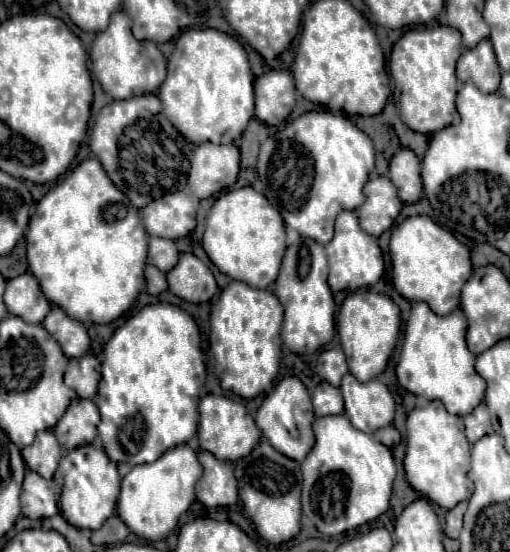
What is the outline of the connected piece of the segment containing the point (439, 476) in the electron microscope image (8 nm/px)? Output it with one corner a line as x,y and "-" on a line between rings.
432,400
422,408
414,408
406,418
406,458
404,470
410,486
428,496
444,510
454,508
458,502
468,500
474,484
468,478
470,470
470,444
464,436
462,418
448,414
440,400

